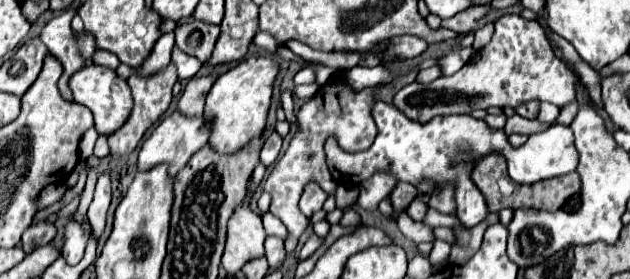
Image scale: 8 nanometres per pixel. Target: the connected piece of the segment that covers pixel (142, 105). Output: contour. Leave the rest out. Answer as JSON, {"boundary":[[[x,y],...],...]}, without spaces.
{"boundary":[[[173,63],[165,71],[153,75],[153,77],[137,77],[137,75],[133,75],[133,77],[127,79],[127,83],[129,83],[129,87],[133,91],[133,111],[129,113],[129,119],[123,123],[123,127],[119,127],[113,135],[109,135],[109,151],[111,151],[111,155],[129,155],[139,145],[139,141],[145,135],[145,131],[169,107],[171,97],[173,97],[171,89],[173,89],[175,81],[177,81],[177,71],[175,71]]]}

